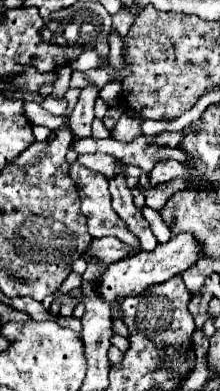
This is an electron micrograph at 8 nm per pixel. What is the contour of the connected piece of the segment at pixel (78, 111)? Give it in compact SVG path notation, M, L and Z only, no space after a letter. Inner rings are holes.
M86 87L82 89L78 103L70 115L70 127L72 133L78 137L88 137L90 135L90 127L92 127L92 119L94 119L94 101L98 97L98 89L96 87Z

